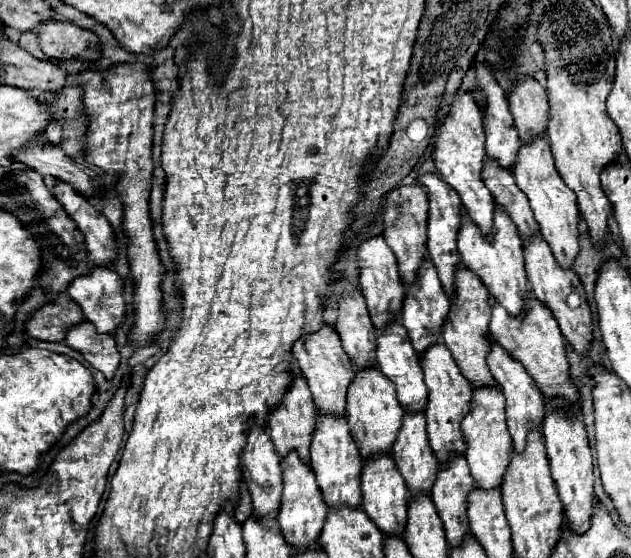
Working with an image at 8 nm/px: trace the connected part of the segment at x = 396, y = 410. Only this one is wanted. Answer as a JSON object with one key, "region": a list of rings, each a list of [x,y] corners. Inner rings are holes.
{"region":[[[368,365],[368,367],[356,371],[352,385],[348,387],[346,415],[348,415],[350,433],[356,441],[362,457],[368,459],[376,453],[388,453],[392,449],[396,433],[402,425],[404,407],[396,399],[394,385],[380,373],[380,369],[376,369],[374,365]]]}

